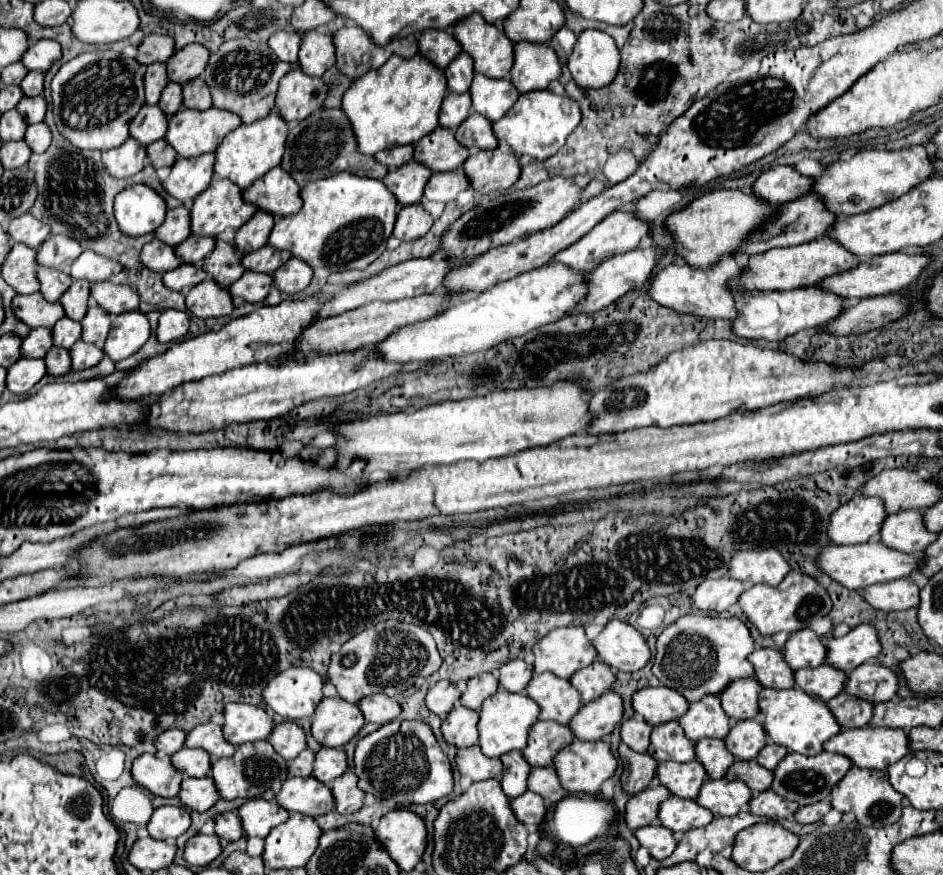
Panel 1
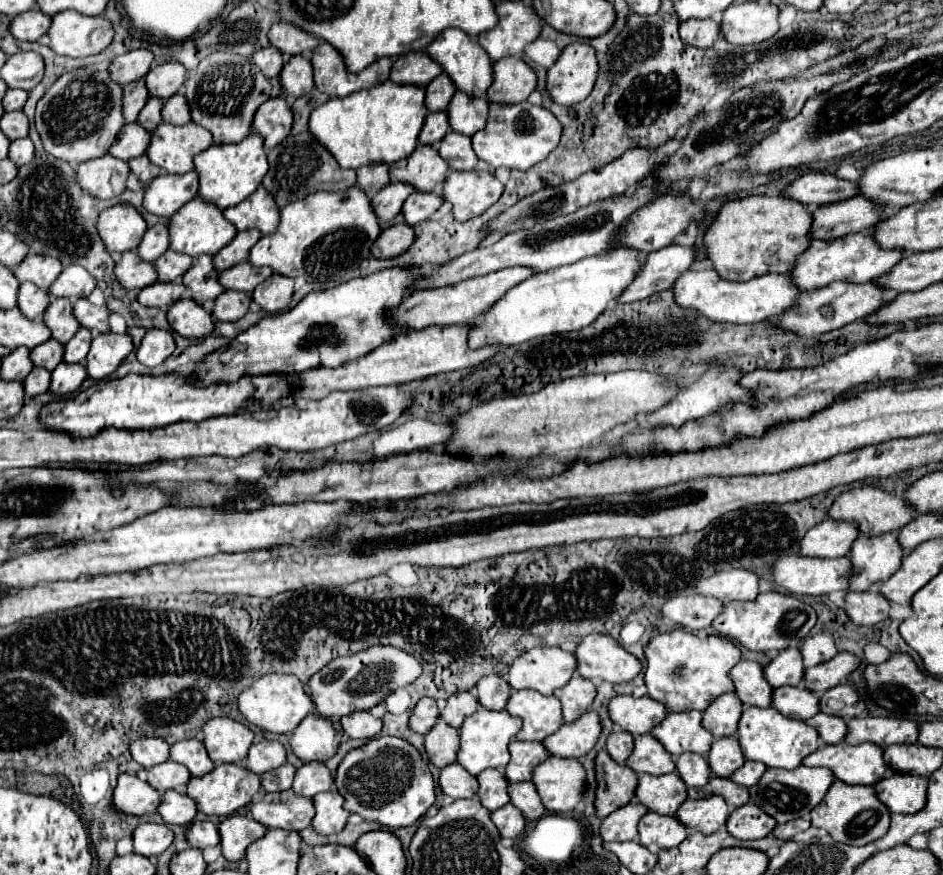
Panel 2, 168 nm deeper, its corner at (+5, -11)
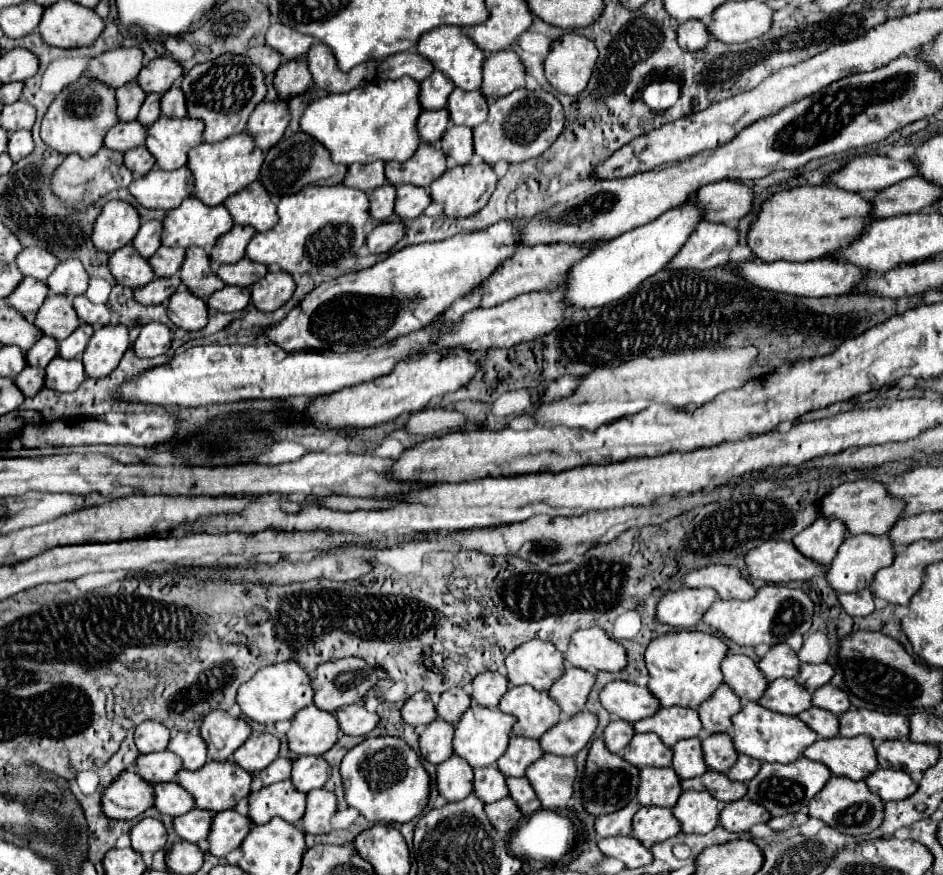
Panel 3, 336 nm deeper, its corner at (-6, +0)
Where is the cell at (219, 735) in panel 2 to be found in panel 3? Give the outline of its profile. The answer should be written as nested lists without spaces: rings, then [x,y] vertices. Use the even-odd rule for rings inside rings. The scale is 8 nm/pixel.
[[[212,710],[204,716],[200,734],[208,744],[210,760],[228,760],[248,740],[252,728],[244,718],[234,718],[224,710]]]

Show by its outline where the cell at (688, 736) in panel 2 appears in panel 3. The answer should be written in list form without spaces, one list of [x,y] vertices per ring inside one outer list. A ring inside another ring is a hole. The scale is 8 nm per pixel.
[[[682,706],[660,708],[654,716],[636,722],[634,730],[636,732],[654,732],[662,736],[666,746],[674,746],[678,740],[698,738],[704,732],[698,710],[682,708]]]

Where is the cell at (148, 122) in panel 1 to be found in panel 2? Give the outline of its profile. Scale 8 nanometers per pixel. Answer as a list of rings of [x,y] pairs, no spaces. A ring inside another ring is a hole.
[[[129,123],[121,129],[121,135],[117,135],[115,143],[109,147],[109,155],[129,161],[133,157],[143,155],[149,143],[151,143],[151,133],[137,123]]]

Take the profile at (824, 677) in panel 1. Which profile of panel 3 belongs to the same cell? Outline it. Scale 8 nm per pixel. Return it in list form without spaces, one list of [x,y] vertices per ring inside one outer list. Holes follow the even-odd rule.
[[[774,680],[758,702],[768,710],[798,716],[812,708],[812,694],[802,684],[796,684],[796,680]]]

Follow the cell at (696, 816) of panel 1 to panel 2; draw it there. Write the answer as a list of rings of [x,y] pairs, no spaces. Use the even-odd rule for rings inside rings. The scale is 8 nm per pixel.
[[[645,813],[639,823],[639,843],[649,849],[671,849],[687,837],[687,829],[673,817]]]

